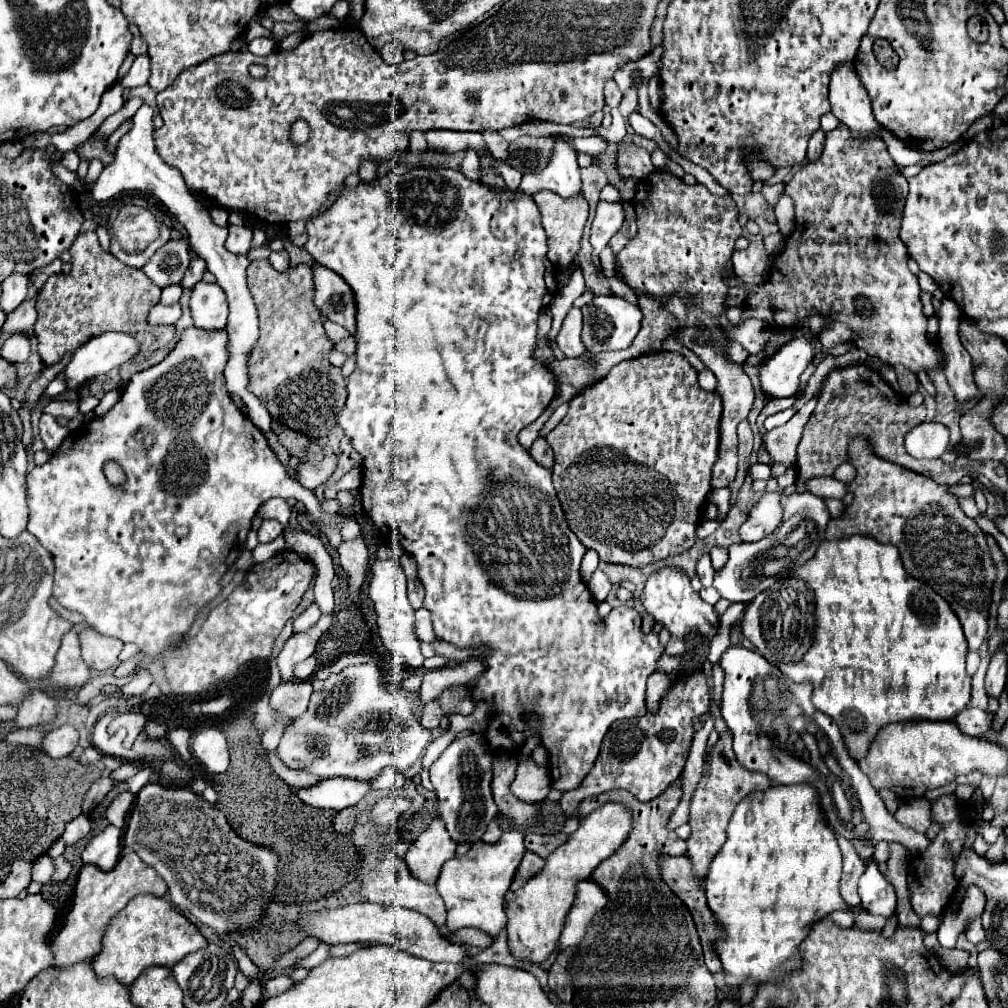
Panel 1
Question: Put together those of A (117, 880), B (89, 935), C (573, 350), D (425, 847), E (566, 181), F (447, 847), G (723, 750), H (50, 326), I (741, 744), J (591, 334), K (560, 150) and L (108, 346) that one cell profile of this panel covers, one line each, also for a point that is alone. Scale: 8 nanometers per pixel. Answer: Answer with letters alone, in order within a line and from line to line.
A B
C
D F
E K
G
H
I
J
L

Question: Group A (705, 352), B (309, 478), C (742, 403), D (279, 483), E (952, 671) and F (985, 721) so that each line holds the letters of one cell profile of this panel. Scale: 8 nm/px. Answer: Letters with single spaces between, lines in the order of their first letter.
A C
B
D
E
F

